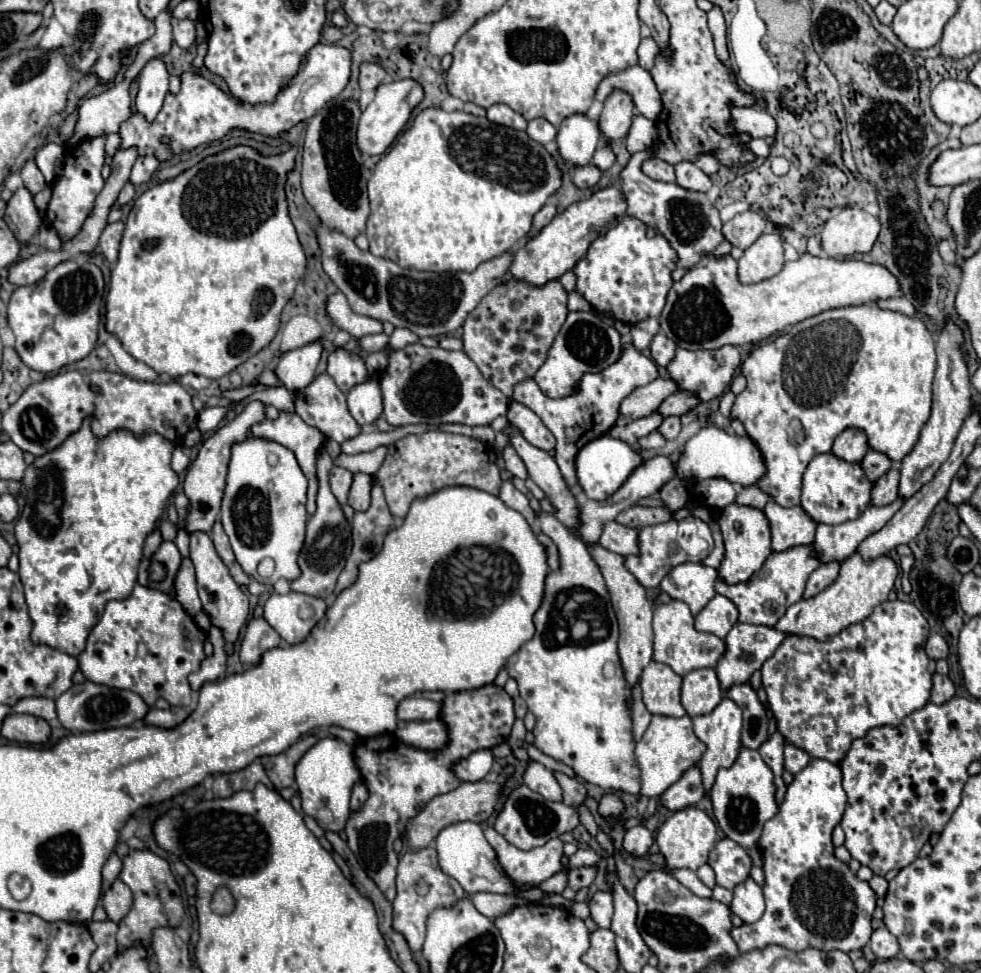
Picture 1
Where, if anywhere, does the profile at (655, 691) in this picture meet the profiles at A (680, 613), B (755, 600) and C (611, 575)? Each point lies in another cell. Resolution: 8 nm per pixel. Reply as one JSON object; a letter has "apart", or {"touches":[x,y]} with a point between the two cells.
{"A":{"touches":[669,667]},"B":"apart","C":{"touches":[643,669]}}

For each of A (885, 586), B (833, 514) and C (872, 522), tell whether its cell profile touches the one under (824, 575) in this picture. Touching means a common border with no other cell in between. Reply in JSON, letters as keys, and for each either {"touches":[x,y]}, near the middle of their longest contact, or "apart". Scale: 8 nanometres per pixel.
{"A":{"touches":[827,586]},"B":"apart","C":{"touches":[832,560]}}

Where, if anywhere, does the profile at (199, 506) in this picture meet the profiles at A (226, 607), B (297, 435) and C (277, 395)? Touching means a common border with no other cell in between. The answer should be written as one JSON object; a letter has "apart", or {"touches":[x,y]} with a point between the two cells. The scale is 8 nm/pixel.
{"A":{"touches":[199,530]},"B":{"touches":[255,424]},"C":{"touches":[257,399]}}

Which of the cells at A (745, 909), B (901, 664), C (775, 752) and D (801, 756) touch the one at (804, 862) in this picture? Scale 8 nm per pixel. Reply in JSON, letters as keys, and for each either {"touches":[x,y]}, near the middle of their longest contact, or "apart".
{"A":{"touches":[762,913]},"B":{"touches":[826,759]},"C":{"touches":[783,795]},"D":{"touches":[803,768]}}

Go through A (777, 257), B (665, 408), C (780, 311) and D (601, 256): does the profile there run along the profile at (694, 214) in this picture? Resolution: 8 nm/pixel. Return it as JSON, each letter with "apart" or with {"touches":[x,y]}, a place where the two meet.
{"A":"apart","B":"apart","C":{"touches":[698,261]},"D":{"touches":[656,235]}}

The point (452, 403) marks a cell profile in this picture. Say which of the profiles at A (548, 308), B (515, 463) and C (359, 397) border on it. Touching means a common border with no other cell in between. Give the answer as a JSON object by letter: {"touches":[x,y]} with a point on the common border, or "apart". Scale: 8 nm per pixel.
{"A":{"touches":[484,375]},"B":"apart","C":{"touches":[381,397]}}

